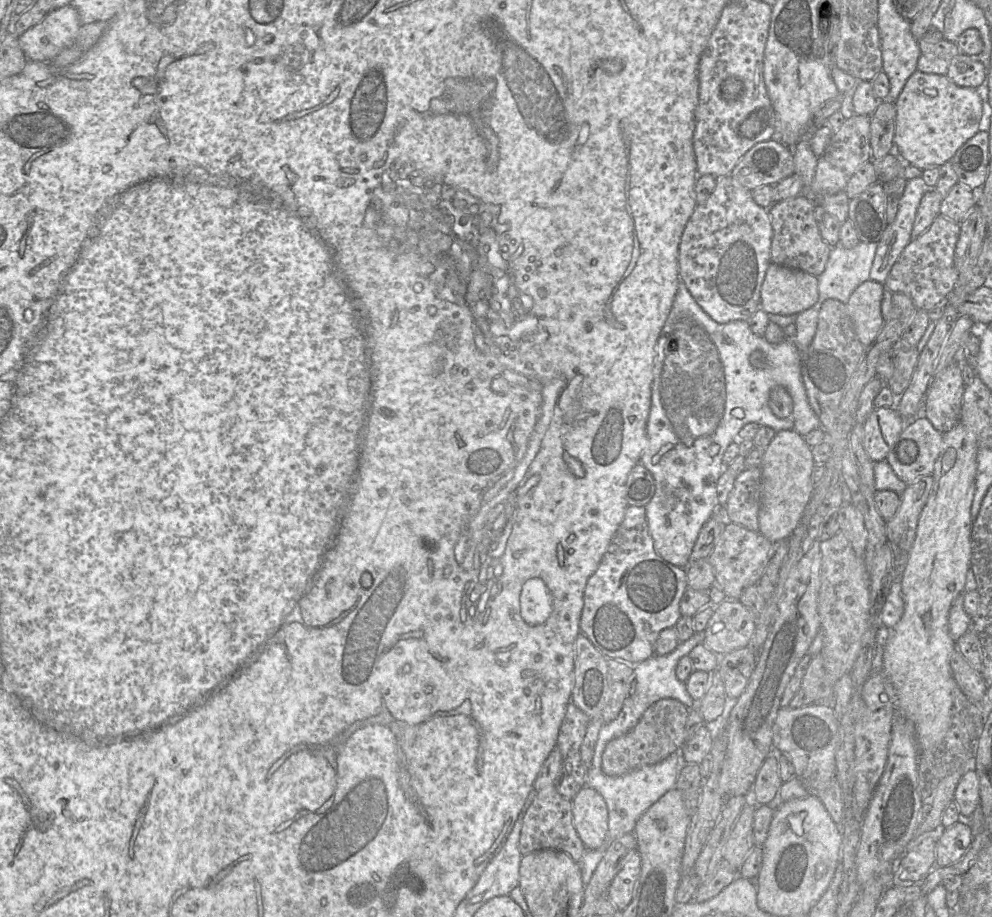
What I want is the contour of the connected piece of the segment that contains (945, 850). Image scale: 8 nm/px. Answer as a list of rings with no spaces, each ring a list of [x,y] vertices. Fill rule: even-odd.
[[[956,822],[945,828],[935,846],[935,865],[945,867],[959,860],[967,851],[972,839],[969,824]]]

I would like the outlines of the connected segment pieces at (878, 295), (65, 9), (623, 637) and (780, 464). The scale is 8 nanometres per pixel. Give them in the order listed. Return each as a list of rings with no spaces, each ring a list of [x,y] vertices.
[[[866,280],[851,294],[846,308],[860,342],[866,347],[872,343],[883,327],[881,302],[885,286]]]
[[[70,4],[53,9],[39,24],[19,36],[19,46],[29,61],[48,62],[77,38],[81,23]]]
[[[627,506],[622,522],[620,523],[616,533],[614,534],[599,566],[587,581],[584,595],[583,604],[580,617],[580,631],[585,635],[593,646],[606,658],[615,658],[616,660],[624,661],[630,665],[633,670],[634,667],[647,660],[654,654],[654,645],[660,632],[666,628],[672,628],[676,625],[677,621],[681,618],[679,604],[681,597],[688,587],[685,568],[680,568],[665,561],[659,556],[653,544],[653,539],[649,532],[649,527],[646,519],[646,510],[643,506]]]
[[[794,429],[777,432],[765,449],[760,465],[761,505],[758,512],[758,524],[759,532],[770,542],[787,540],[802,519],[814,488],[811,479],[814,463],[811,448]]]

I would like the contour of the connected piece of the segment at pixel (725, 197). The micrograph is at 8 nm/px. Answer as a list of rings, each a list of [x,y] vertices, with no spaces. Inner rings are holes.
[[[731,175],[717,177],[716,182],[707,201],[695,207],[685,225],[678,250],[679,276],[698,305],[715,322],[749,321],[760,308],[761,287],[771,263],[771,219],[768,209],[753,200],[751,190],[743,187]]]

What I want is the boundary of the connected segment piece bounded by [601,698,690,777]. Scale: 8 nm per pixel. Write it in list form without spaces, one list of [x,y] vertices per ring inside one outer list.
[[[663,698],[650,705],[630,731],[607,743],[602,754],[601,770],[607,776],[621,776],[645,766],[659,763],[670,754],[679,752],[686,741],[686,721],[690,709],[674,698]]]

